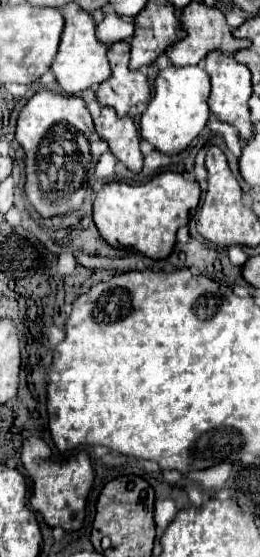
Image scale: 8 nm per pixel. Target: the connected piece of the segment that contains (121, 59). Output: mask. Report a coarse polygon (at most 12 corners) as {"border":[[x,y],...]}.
{"border":[[130,43],[108,49],[112,77],[96,91],[120,117],[150,101],[150,81],[128,67]]}

